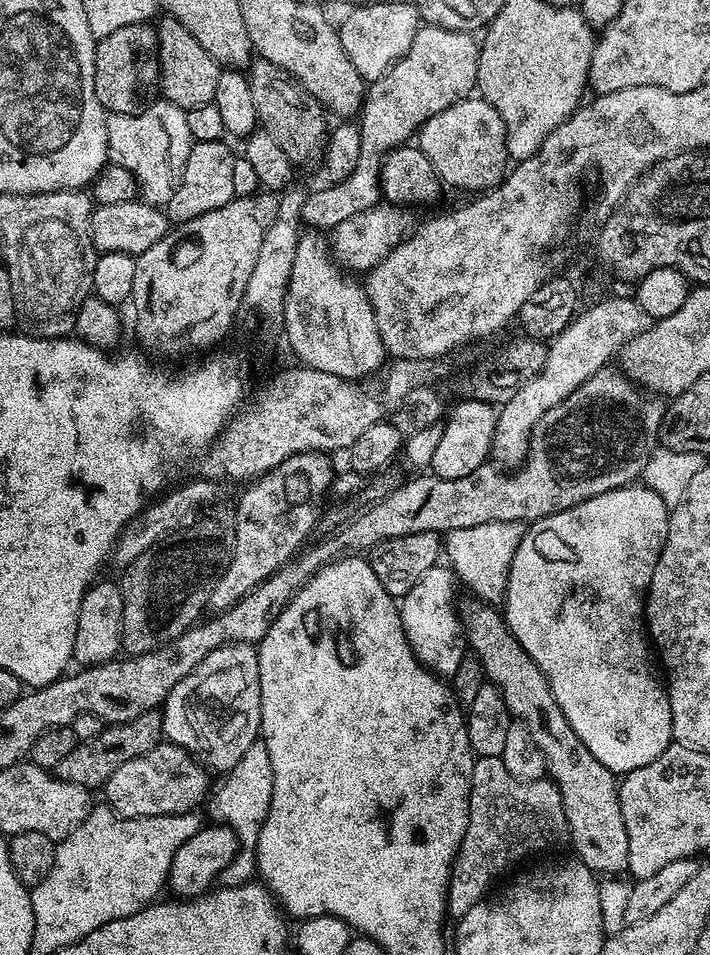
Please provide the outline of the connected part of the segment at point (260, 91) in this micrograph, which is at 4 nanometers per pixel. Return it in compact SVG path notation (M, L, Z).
M259 58L253 59L246 69L246 75L250 82L250 95L254 98L257 125L259 125L263 132L270 134L270 138L274 138L274 142L278 142L278 147L282 150L282 154L286 154L286 158L290 158L293 165L312 164L315 160L317 163L323 157L324 146L328 142L328 133L330 131L330 124L324 121L324 116L326 117L324 105L318 103L300 85L291 72L274 66L274 62L266 62Z

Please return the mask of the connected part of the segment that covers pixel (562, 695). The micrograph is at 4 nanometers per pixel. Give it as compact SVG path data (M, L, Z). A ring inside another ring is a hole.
M629 486L627 488L615 488L606 494L598 494L589 500L583 500L581 504L576 504L572 508L562 510L558 514L544 516L541 520L533 520L523 529L520 541L514 550L514 558L508 567L508 581L502 601L502 615L504 621L508 623L510 634L526 650L526 654L542 670L542 674L550 682L550 690L566 716L566 722L570 724L570 730L578 736L606 766L606 770L617 774L627 774L638 770L642 766L650 766L658 754L662 754L673 743L672 738L672 715L670 714L670 702L668 701L668 690L663 679L656 677L656 672L652 669L654 656L650 651L650 640L646 635L646 621L644 619L645 593L648 590L648 583L654 574L654 566L662 554L662 546L666 542L668 533L668 518L670 515L669 505L654 494L654 490L643 486Z

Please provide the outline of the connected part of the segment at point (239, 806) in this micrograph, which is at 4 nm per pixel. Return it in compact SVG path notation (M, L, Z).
M257 742L242 754L240 761L223 777L220 785L215 785L207 801L208 812L217 824L223 824L236 836L236 853L226 866L222 880L225 885L249 883L257 875L256 843L258 834L266 822L270 810L270 798L274 794L274 766L270 766L270 754L266 754L266 744Z

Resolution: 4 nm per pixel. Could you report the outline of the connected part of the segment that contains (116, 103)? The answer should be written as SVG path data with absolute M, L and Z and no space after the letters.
M151 23L117 27L112 32L103 33L96 41L94 94L105 113L137 111L142 104L140 95L143 94L144 87L157 83L159 71L156 30Z

